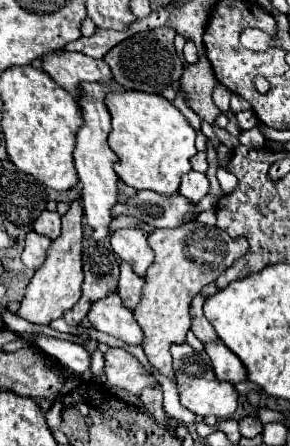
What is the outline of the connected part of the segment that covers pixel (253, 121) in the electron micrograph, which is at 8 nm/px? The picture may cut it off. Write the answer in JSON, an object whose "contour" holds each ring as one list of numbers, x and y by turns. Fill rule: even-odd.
{"contour":[[252,110,238,112,236,119,242,131,250,130,258,124,258,119]]}

